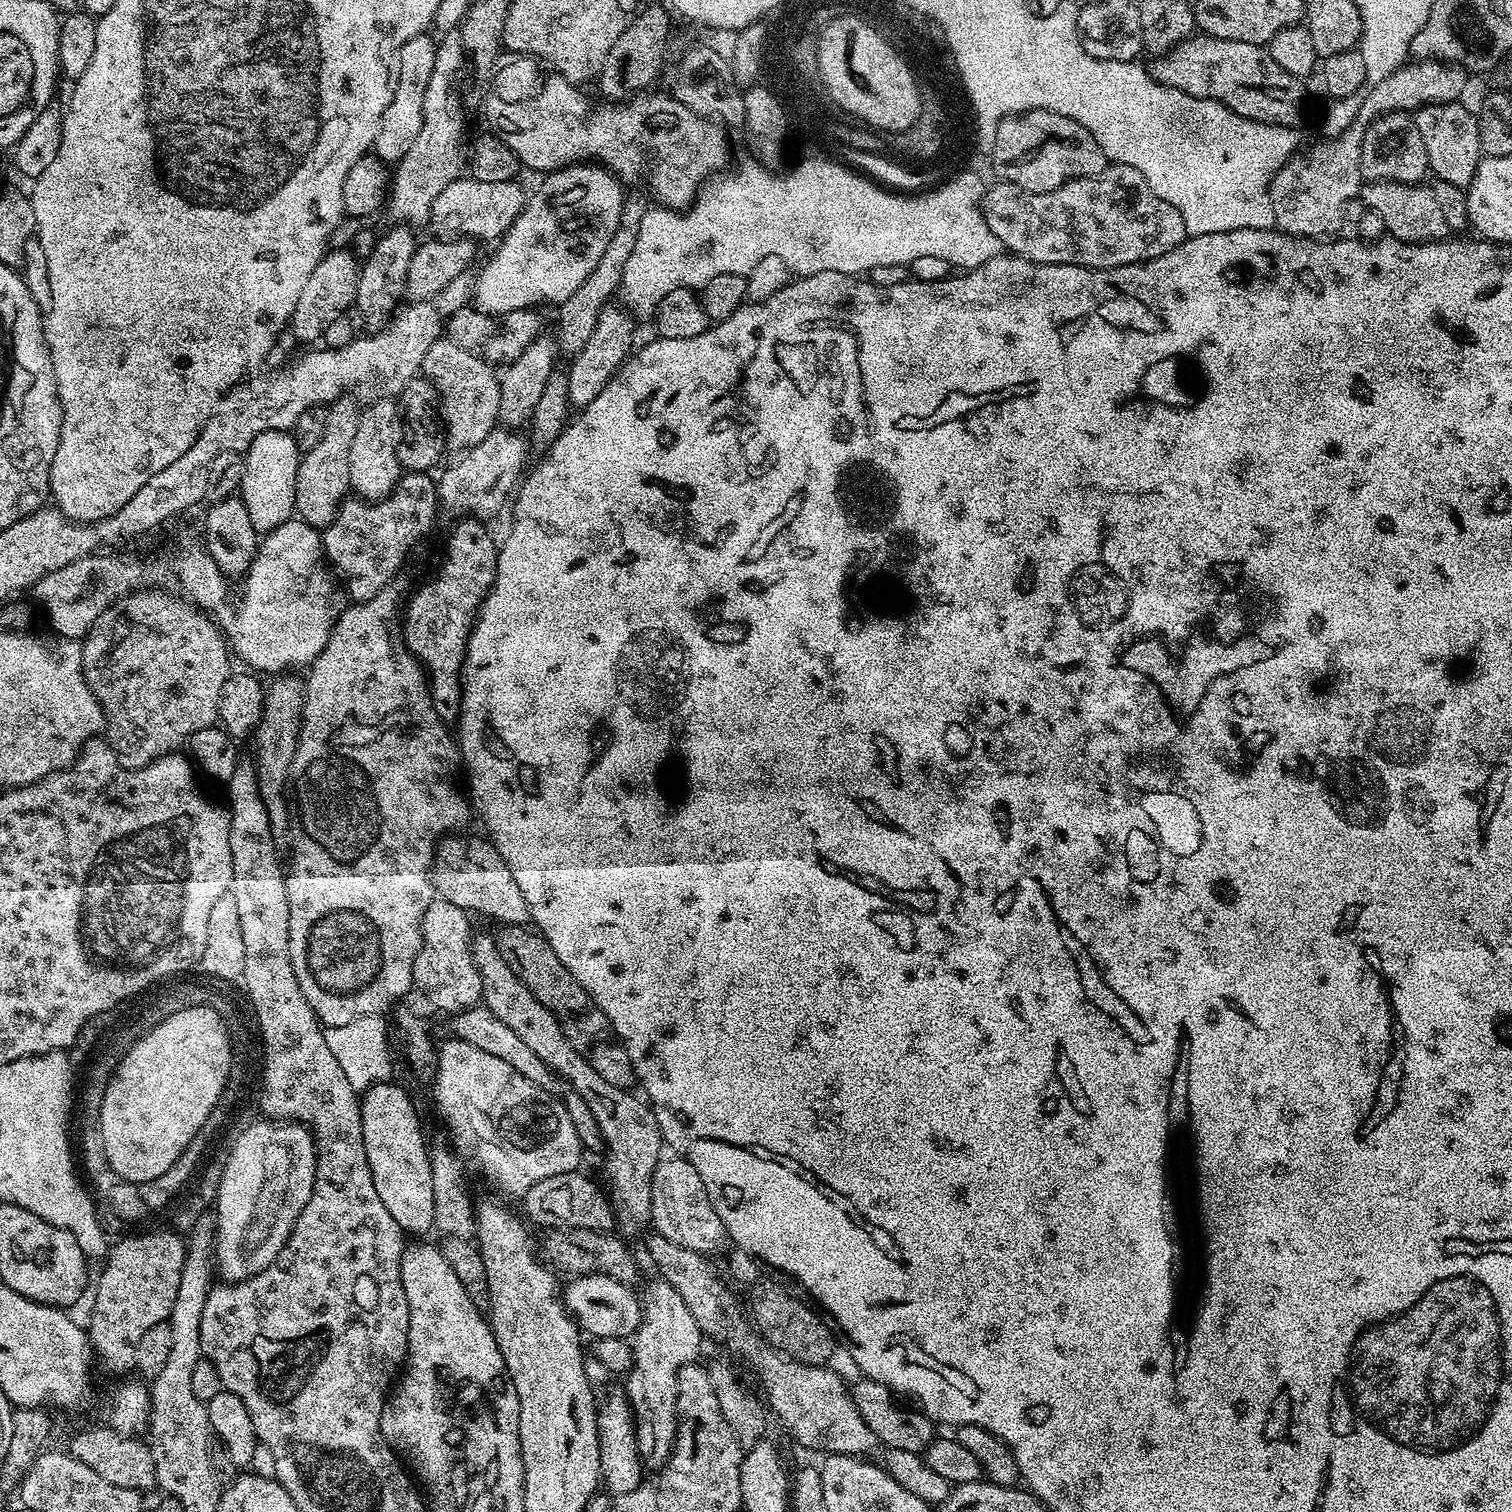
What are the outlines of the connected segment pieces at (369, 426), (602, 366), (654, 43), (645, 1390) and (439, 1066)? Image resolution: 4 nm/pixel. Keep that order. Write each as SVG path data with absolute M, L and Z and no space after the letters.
M395 399L371 401L361 411L357 428L350 449L351 491L365 500L385 500L396 489L402 475L398 446L404 439L404 422L399 403Z
M607 304L601 309L597 318L597 324L586 346L571 359L568 366L568 402L576 410L585 408L590 402L594 402L602 390L616 376L625 360L633 351L634 342L634 320L631 313L621 305L613 306Z
M652 4L641 7L625 23L618 42L610 50L610 54L604 59L604 64L598 73L600 80L600 92L605 101L620 102L629 94L639 94L651 89L652 84L660 76L660 67L664 64L664 55L668 52L668 35L672 32L672 20L668 12L658 5Z
M664 1280L654 1282L642 1292L640 1324L631 1337L632 1371L627 1373L622 1389L636 1421L636 1441L641 1465L659 1470L668 1463L672 1444L676 1440L676 1403L678 1402L678 1374L682 1366L693 1363L700 1352L702 1333L694 1314L686 1310L686 1302L678 1290Z
M448 1038L444 1045L439 1045L434 1056L434 1073L436 1072L436 1108L440 1111L440 1116L444 1119L444 1124L453 1132L452 1144L468 1160L473 1160L478 1167L484 1171L484 1176L488 1180L493 1180L504 1192L516 1192L523 1194L534 1186L534 1182L542 1182L542 1178L551 1178L553 1174L566 1174L575 1172L581 1167L580 1156L582 1149L578 1134L574 1134L574 1122L570 1122L570 1114L566 1114L566 1106L553 1093L542 1090L542 1086L534 1086L530 1078L518 1074L514 1066L502 1062L502 1058L494 1058L494 1054L486 1054L486 1050L478 1050L478 1046L470 1046L470 1042L462 1042L455 1038Z

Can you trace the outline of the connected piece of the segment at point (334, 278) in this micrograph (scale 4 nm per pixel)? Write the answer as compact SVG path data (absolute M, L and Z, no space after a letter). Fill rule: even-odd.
M331 249L310 274L289 320L289 333L302 342L319 341L334 318L345 315L356 301L359 261L349 249Z

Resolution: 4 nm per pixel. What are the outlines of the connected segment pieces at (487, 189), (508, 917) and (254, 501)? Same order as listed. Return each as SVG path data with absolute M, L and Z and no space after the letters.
M461 178L450 182L438 198L434 198L432 215L430 217L430 228L440 238L471 238L477 242L492 240L496 242L508 231L508 227L518 218L518 214L526 206L526 192L519 188L516 180L506 182L478 182L471 178Z
M449 834L436 845L436 857L432 859L432 886L435 895L446 902L454 902L454 906L463 908L469 914L477 912L480 916L489 916L497 920L497 925L507 926L532 924L530 906L526 898L522 898L522 890L518 890L518 882L514 882L514 874L510 874L510 866L502 862L502 854L492 845L491 839L480 836L460 836L464 834Z
M291 431L267 432L258 434L254 442L250 442L248 451L243 453L244 473L240 479L238 495L244 501L246 514L250 514L250 522L257 534L272 532L279 524L285 524L293 519L296 511L295 504L295 480L298 478L298 470L302 453L296 445L296 440Z

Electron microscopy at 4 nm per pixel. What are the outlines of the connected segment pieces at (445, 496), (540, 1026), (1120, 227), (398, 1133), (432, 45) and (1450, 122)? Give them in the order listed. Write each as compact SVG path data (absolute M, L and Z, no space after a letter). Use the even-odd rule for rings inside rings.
M497 426L493 428L490 434L486 434L486 438L482 438L482 442L478 442L473 448L465 448L459 453L460 456L441 476L438 476L436 486L436 499L441 505L444 504L454 511L460 512L456 514L471 514L477 520L485 522L491 521L491 516L496 516L509 503L510 497L513 495L514 489L521 483L522 477L525 475L526 467L524 463L530 457L529 441L519 436L519 431L513 430L508 426Z
M473 935L472 957L482 982L480 998L483 1007L489 1008L498 1022L506 1022L506 1026L510 1026L510 1030L514 1030L514 1034L518 1034L518 1038L522 1038L522 1042L526 1042L526 1046L530 1046L530 1050L534 1050L534 1054L538 1054L538 1058L542 1058L542 1062L546 1062L557 1077L565 1076L568 1079L565 1081L578 1090L586 1106L590 1106L604 1139L604 1176L608 1179L607 1191L610 1193L615 1227L620 1227L619 1231L625 1237L638 1235L650 1220L652 1175L660 1165L660 1151L666 1148L660 1135L660 1123L656 1121L651 1107L639 1095L631 1096L633 1093L629 1089L610 1086L610 1082L606 1082L606 1078L602 1078L602 1074L598 1074L598 1070L594 1070L594 1066L590 1066L590 1062L586 1062L574 1046L570 1046L558 1018L554 1018L554 1014L550 1014L550 1010L546 1010L546 1006L530 994L518 974L506 966L506 958L502 958L498 950L495 935Z
M1109 163L1102 174L1079 176L1049 192L1023 192L1017 184L996 182L984 194L986 226L1011 255L1021 256L1035 264L1073 264L1083 268L1117 268L1153 260L1178 246L1188 236L1182 214L1162 202L1154 190L1134 170L1134 166Z
M392 1083L373 1084L363 1093L360 1113L366 1158L370 1162L374 1190L378 1190L382 1206L390 1210L390 1218L394 1218L394 1222L398 1222L398 1226L409 1237L424 1238L428 1231L433 1231L436 1223L432 1157L430 1148L424 1145L420 1116L407 1090Z
M421 34L410 38L410 42L402 46L398 62L398 90L394 90L394 98L390 98L390 106L386 106L382 122L378 122L378 134L371 147L374 155L385 165L395 166L402 158L406 158L410 146L414 146L414 141L418 138L418 130L422 130L422 101L426 98L426 85L430 83L436 57L437 41L430 37L431 35Z
M1460 102L1425 104L1423 108L1416 109L1414 119L1418 134L1422 134L1422 143L1426 146L1431 175L1442 182L1467 189L1469 182L1474 178L1482 153L1477 117L1473 113L1471 116L1462 105Z

